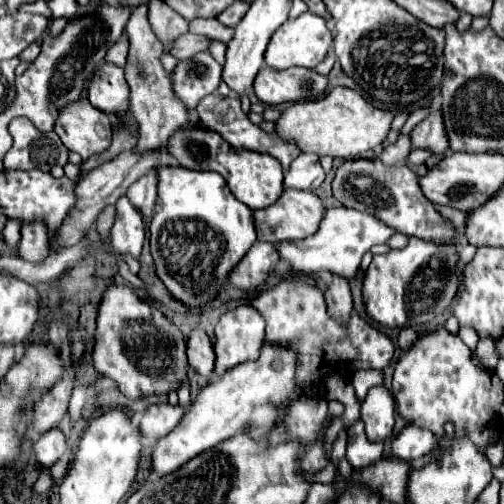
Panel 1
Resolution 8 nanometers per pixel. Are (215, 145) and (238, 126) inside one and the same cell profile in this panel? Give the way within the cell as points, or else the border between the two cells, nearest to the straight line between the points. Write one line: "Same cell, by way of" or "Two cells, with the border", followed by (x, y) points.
Two cells, with the border (198, 126), (220, 134), (223, 140), (226, 140), (231, 146), (243, 147), (244, 149), (268, 154), (276, 158), (281, 163), (284, 171)

